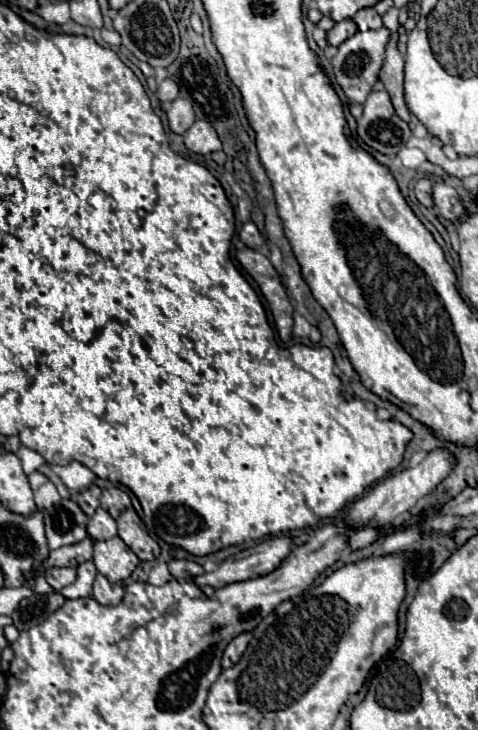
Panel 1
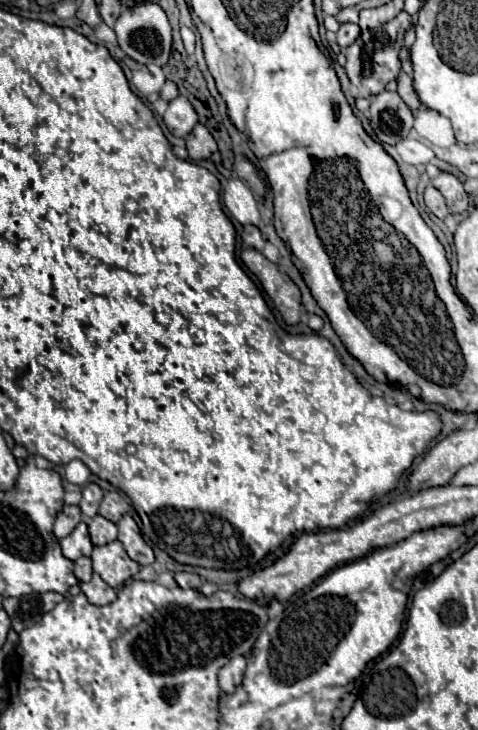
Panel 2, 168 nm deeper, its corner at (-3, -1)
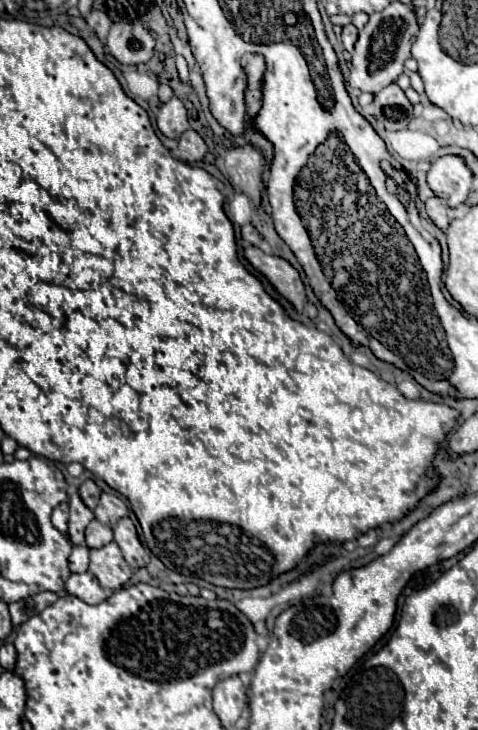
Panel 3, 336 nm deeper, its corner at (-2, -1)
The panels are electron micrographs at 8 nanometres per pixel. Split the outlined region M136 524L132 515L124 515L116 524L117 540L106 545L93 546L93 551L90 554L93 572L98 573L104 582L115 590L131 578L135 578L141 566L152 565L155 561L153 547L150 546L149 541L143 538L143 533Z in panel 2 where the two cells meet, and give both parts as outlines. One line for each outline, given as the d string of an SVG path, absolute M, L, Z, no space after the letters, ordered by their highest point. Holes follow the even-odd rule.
M124 515L116 524L118 530L117 540L122 543L128 557L140 566L152 565L155 561L153 547L150 542L143 538L136 521L132 515Z
M118 540L102 546L93 546L90 560L93 572L98 573L104 582L115 590L135 578L141 568L136 561L128 557L124 546Z

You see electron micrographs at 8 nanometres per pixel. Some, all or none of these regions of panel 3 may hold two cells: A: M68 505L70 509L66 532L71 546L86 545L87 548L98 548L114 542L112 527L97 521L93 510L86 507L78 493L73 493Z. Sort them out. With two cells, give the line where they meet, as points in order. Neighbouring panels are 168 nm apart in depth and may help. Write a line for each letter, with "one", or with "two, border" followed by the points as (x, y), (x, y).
A: two, border (94, 518), (86, 525), (83, 531), (85, 544)

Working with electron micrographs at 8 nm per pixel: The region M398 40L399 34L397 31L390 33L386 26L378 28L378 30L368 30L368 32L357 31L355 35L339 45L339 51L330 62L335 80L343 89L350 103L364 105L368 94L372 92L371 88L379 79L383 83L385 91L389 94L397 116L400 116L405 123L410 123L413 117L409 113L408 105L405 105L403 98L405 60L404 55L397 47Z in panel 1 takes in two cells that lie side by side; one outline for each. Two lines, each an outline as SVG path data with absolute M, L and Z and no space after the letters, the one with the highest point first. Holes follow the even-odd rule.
M386 26L378 30L368 30L368 32L357 31L355 35L339 45L339 51L331 59L333 74L337 84L341 86L346 98L350 103L364 105L371 88L378 80L379 71L383 67L386 45L390 38L390 31Z
M397 31L390 33L388 44L383 61L383 67L379 71L378 79L381 80L385 91L389 94L392 106L401 120L405 123L410 123L412 114L409 113L408 105L405 105L403 98L403 78L405 60L404 55L401 54L397 47L399 34Z

